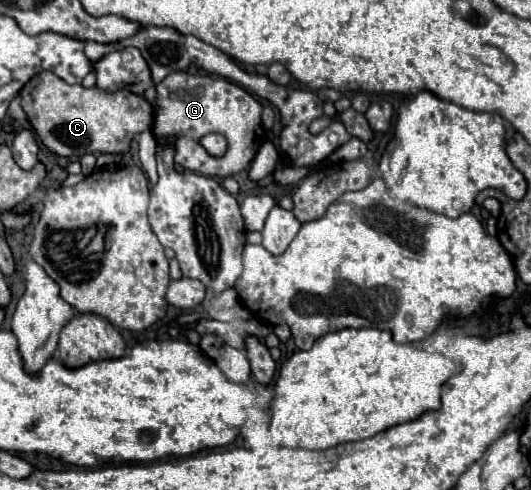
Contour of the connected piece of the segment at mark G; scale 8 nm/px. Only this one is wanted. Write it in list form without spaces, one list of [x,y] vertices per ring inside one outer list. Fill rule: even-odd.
[[[173,72],[157,84],[153,134],[157,142],[163,142],[167,136],[177,136],[175,164],[197,174],[219,178],[247,170],[257,150],[265,142],[265,128],[261,124],[261,104],[245,88],[225,78],[193,76],[187,72]],[[209,132],[219,132],[227,138],[229,148],[223,158],[209,156],[199,144],[199,140]]]

